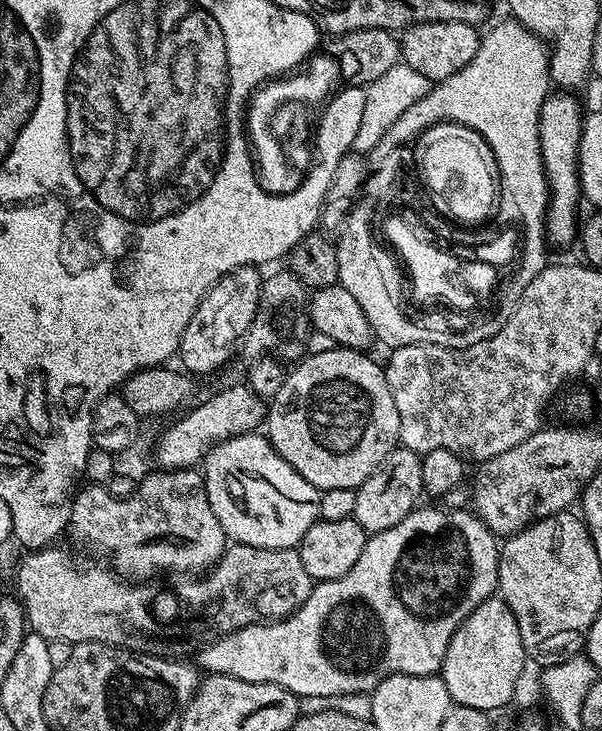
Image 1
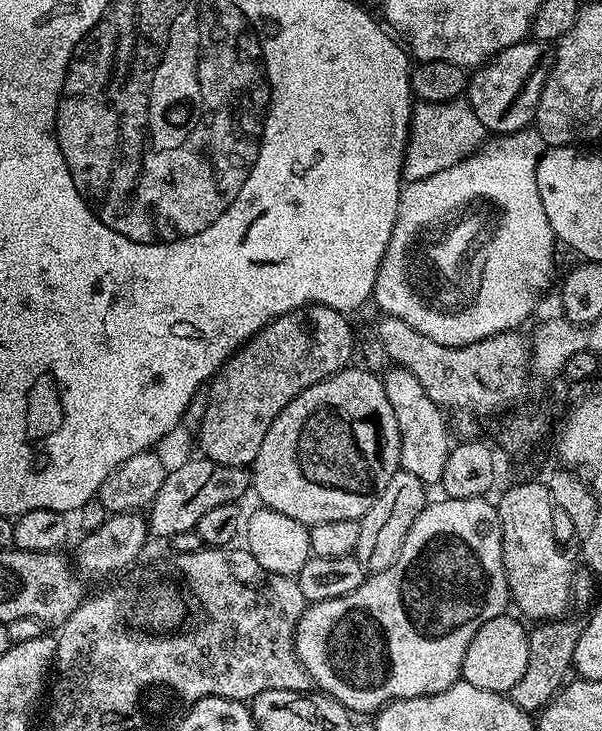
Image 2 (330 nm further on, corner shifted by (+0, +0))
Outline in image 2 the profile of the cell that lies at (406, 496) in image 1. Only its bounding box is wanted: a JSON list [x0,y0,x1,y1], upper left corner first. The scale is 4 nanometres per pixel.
[355,470,426,574]

